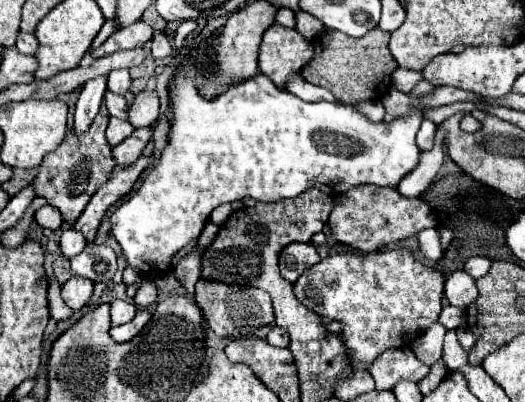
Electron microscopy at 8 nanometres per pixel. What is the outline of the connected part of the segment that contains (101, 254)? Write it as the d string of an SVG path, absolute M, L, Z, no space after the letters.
M89 243L77 257L71 259L71 271L93 283L109 283L117 273L117 255L109 245Z

